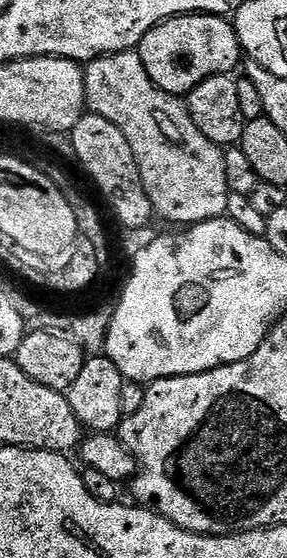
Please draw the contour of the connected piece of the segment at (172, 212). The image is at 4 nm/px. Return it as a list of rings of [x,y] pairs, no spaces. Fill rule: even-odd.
[[[130,50],[127,52],[116,52],[114,56],[100,56],[98,60],[90,60],[84,65],[85,69],[85,103],[89,112],[97,112],[103,118],[107,118],[107,122],[115,122],[115,126],[119,126],[119,130],[123,130],[123,138],[127,138],[127,142],[131,146],[131,150],[135,154],[135,162],[139,166],[139,174],[143,186],[147,190],[147,198],[151,198],[151,206],[154,213],[158,217],[162,216],[165,220],[170,220],[173,226],[188,226],[190,224],[198,224],[204,220],[216,220],[225,216],[227,210],[227,202],[229,201],[229,187],[227,186],[227,174],[223,174],[223,152],[218,145],[212,144],[207,138],[203,138],[203,134],[199,134],[199,130],[195,126],[195,122],[191,122],[188,107],[178,97],[170,96],[168,92],[164,92],[162,88],[157,88],[155,82],[151,82],[151,78],[147,74],[147,70],[141,61],[140,51]]]

